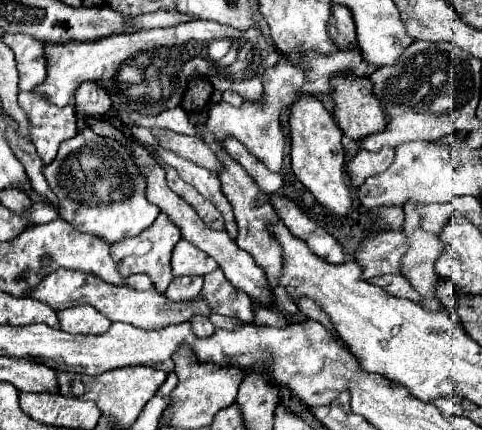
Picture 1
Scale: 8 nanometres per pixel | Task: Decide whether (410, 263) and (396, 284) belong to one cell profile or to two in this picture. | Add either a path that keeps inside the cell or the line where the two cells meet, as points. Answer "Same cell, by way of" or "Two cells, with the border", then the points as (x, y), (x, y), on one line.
Two cells, with the border (400, 273), (407, 280), (409, 280), (411, 286), (417, 291), (417, 294), (419, 294), (419, 296), (422, 298), (420, 303)

